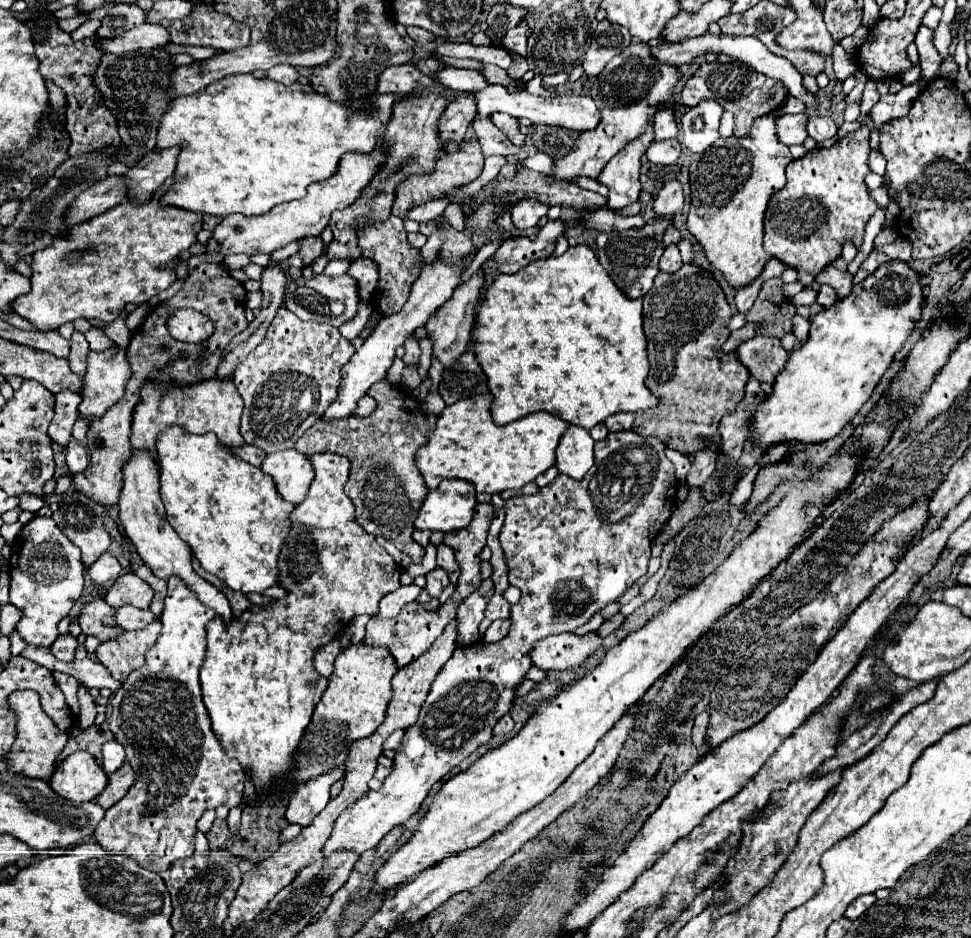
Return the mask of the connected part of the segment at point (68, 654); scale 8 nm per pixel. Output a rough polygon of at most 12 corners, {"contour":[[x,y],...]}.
{"contour":[[59,635],[49,647],[61,661],[73,661],[77,639]]}

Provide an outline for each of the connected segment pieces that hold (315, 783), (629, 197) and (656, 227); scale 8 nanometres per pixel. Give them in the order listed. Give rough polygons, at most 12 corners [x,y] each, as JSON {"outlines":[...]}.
{"outlines":[[[345,767],[303,783],[289,799],[285,819],[301,827],[329,803],[329,789]],[[651,123],[601,171],[608,209],[639,199],[641,157],[655,133]],[[667,219],[601,233],[597,259],[639,299],[659,273]]]}

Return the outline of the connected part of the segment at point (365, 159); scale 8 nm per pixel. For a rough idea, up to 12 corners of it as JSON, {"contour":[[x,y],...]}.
{"contour":[[387,143],[269,213],[223,217],[207,253],[265,253],[321,235],[387,161]]}

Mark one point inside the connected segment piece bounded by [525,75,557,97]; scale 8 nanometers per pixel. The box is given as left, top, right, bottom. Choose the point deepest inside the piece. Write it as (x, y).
(534, 86)

